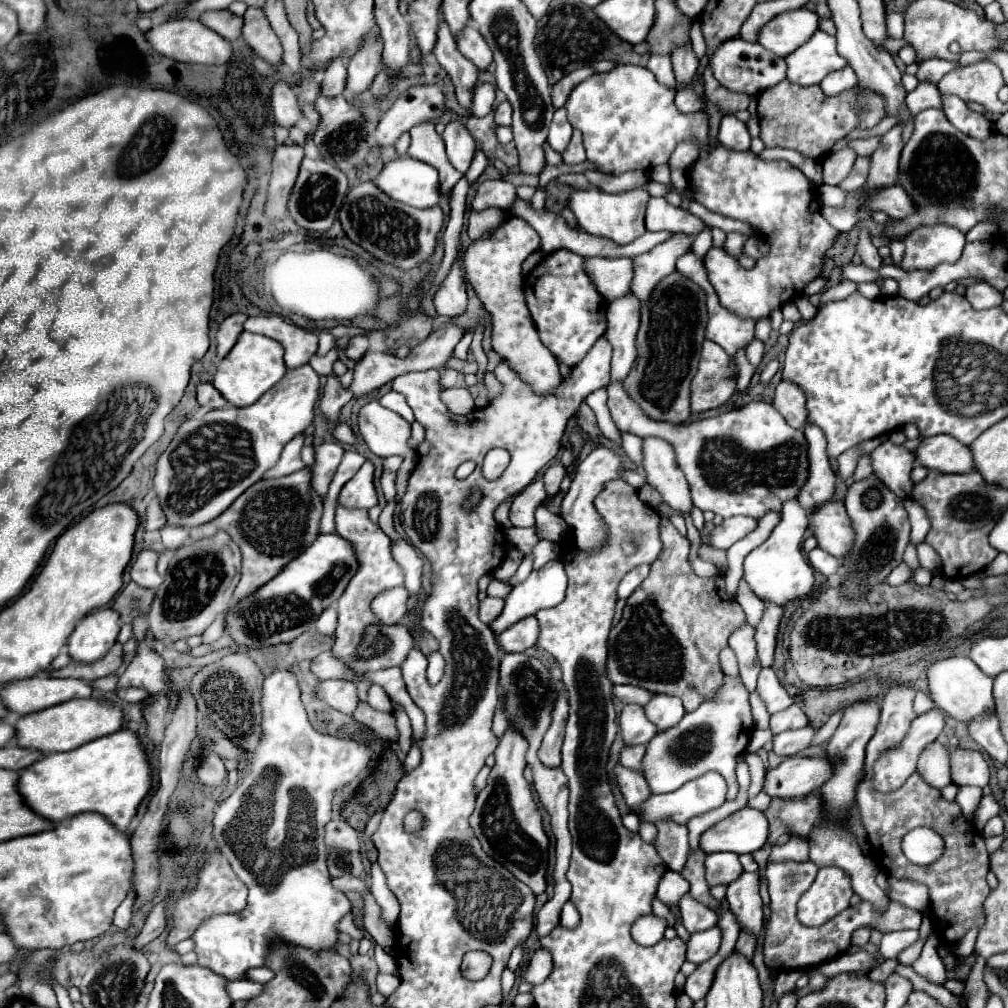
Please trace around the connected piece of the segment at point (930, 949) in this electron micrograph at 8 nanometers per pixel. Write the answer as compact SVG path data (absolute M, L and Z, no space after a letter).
M933 933L933 935L927 939L921 957L913 963L913 969L915 969L919 975L927 977L929 981L945 983L945 965L943 965L943 961L941 961L941 957L937 955L937 947L935 947L937 943L939 943L939 937Z

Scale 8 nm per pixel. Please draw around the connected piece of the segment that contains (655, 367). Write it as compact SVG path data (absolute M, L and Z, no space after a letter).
M677 271L671 273L669 277L665 277L657 285L657 289L651 293L649 301L645 301L645 307L641 305L641 325L639 325L637 341L635 341L635 345L637 345L637 359L635 359L635 365L633 365L631 373L629 373L629 377L623 381L623 387L625 387L627 395L643 409L643 413L647 417L651 417L655 421L669 421L671 425L681 425L681 423L685 423L689 419L689 415L691 415L689 413L689 383L693 379L693 373L697 371L697 353L701 353L701 341L705 339L705 335L703 335L703 331L705 331L705 317L707 317L707 313L705 313L705 293L701 293L701 289L697 289L697 285L693 285L689 279L681 277Z

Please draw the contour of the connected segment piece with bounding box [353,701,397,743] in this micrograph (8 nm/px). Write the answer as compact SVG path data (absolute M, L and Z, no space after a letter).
M359 701L355 713L353 713L353 719L369 729L373 729L383 741L397 741L397 727L395 727L395 717L393 715L385 715L385 713L379 713L375 709L369 709L367 703Z

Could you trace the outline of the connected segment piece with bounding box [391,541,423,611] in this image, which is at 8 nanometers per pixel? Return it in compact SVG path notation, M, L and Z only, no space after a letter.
M393 541L391 543L391 553L393 553L393 559L399 563L399 567L405 573L405 587L411 593L409 611L413 611L417 595L419 595L419 589L421 589L421 581L419 579L421 579L423 561L421 561L419 553L407 541Z

